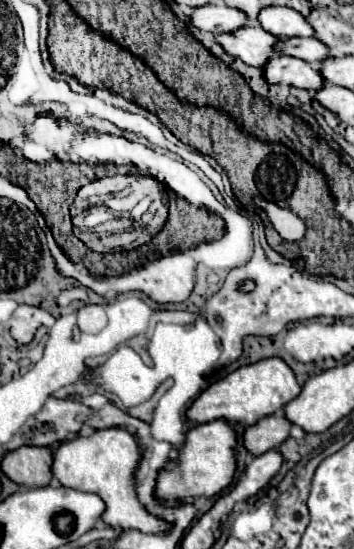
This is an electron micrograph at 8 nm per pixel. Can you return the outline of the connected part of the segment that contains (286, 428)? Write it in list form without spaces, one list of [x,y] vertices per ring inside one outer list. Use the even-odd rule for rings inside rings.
[[[273,414],[269,418],[261,418],[261,422],[249,426],[243,434],[245,448],[253,454],[263,454],[267,450],[279,448],[291,436],[291,422],[285,416]]]

